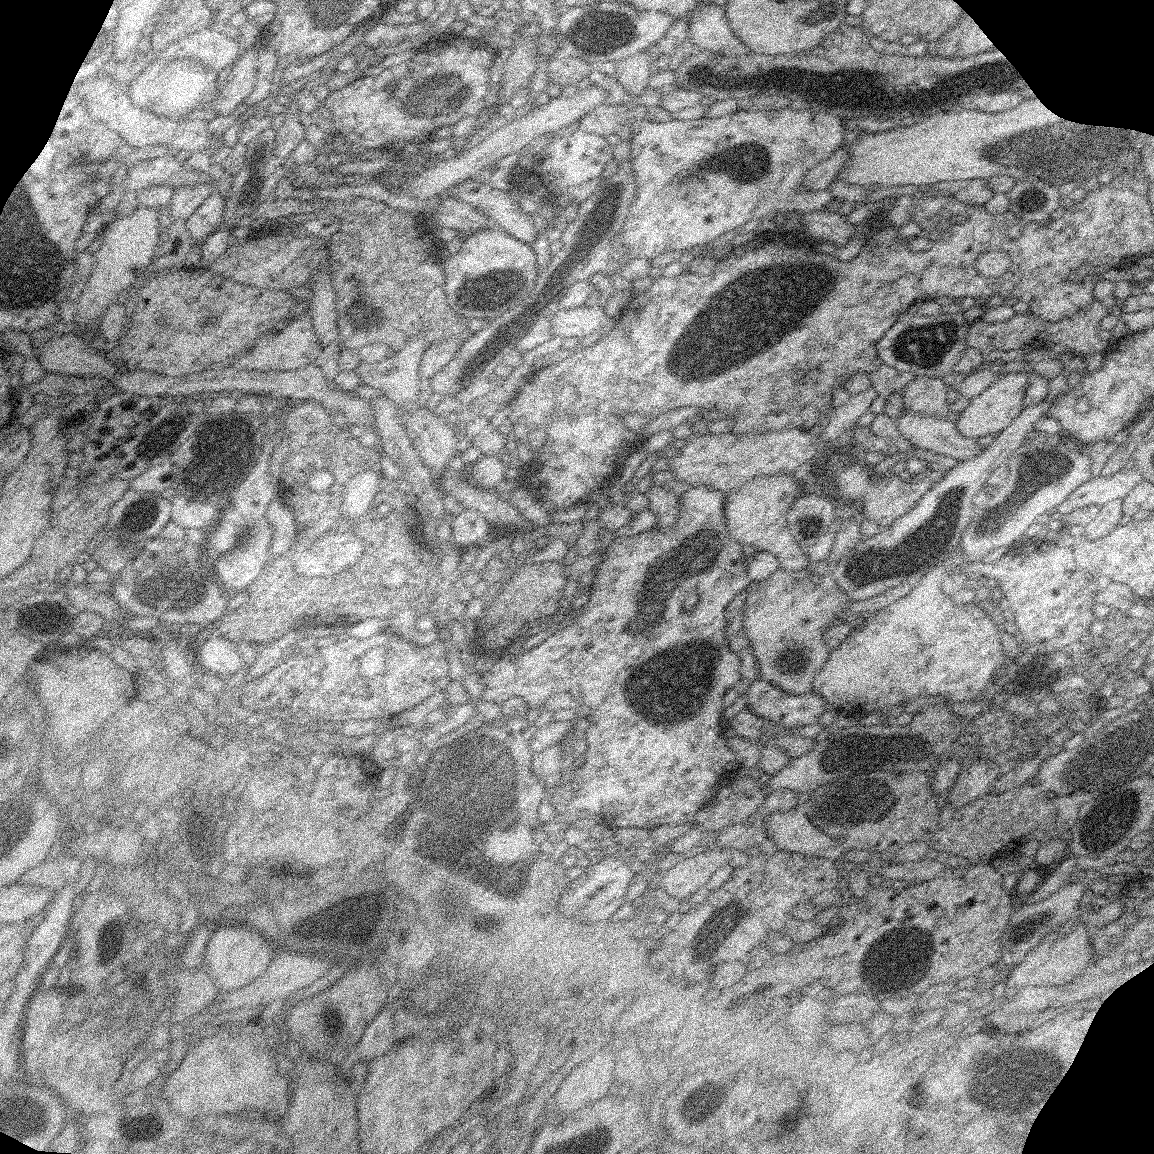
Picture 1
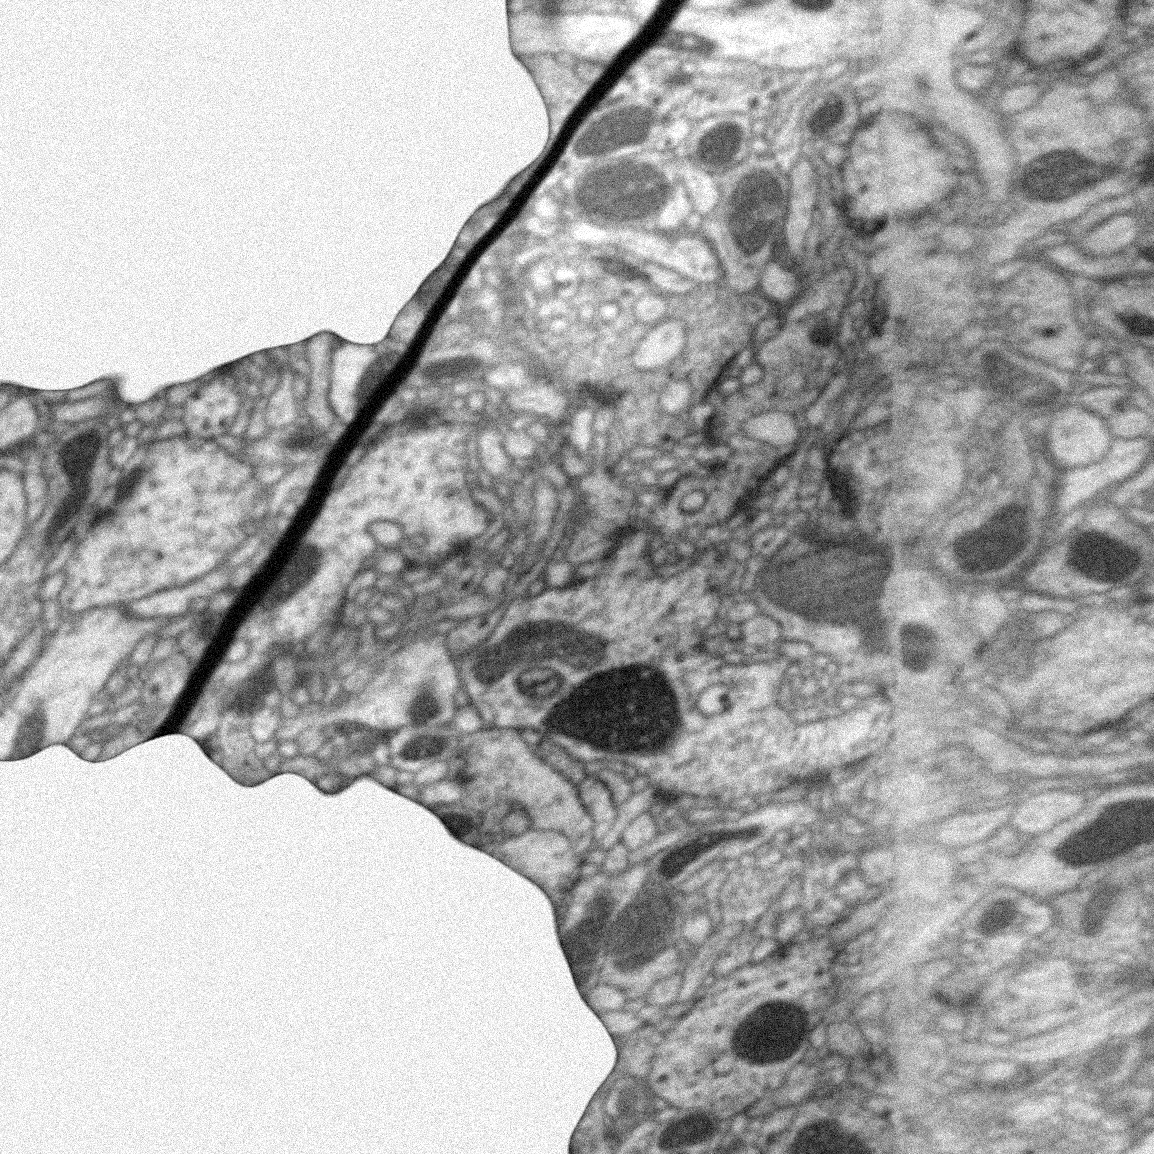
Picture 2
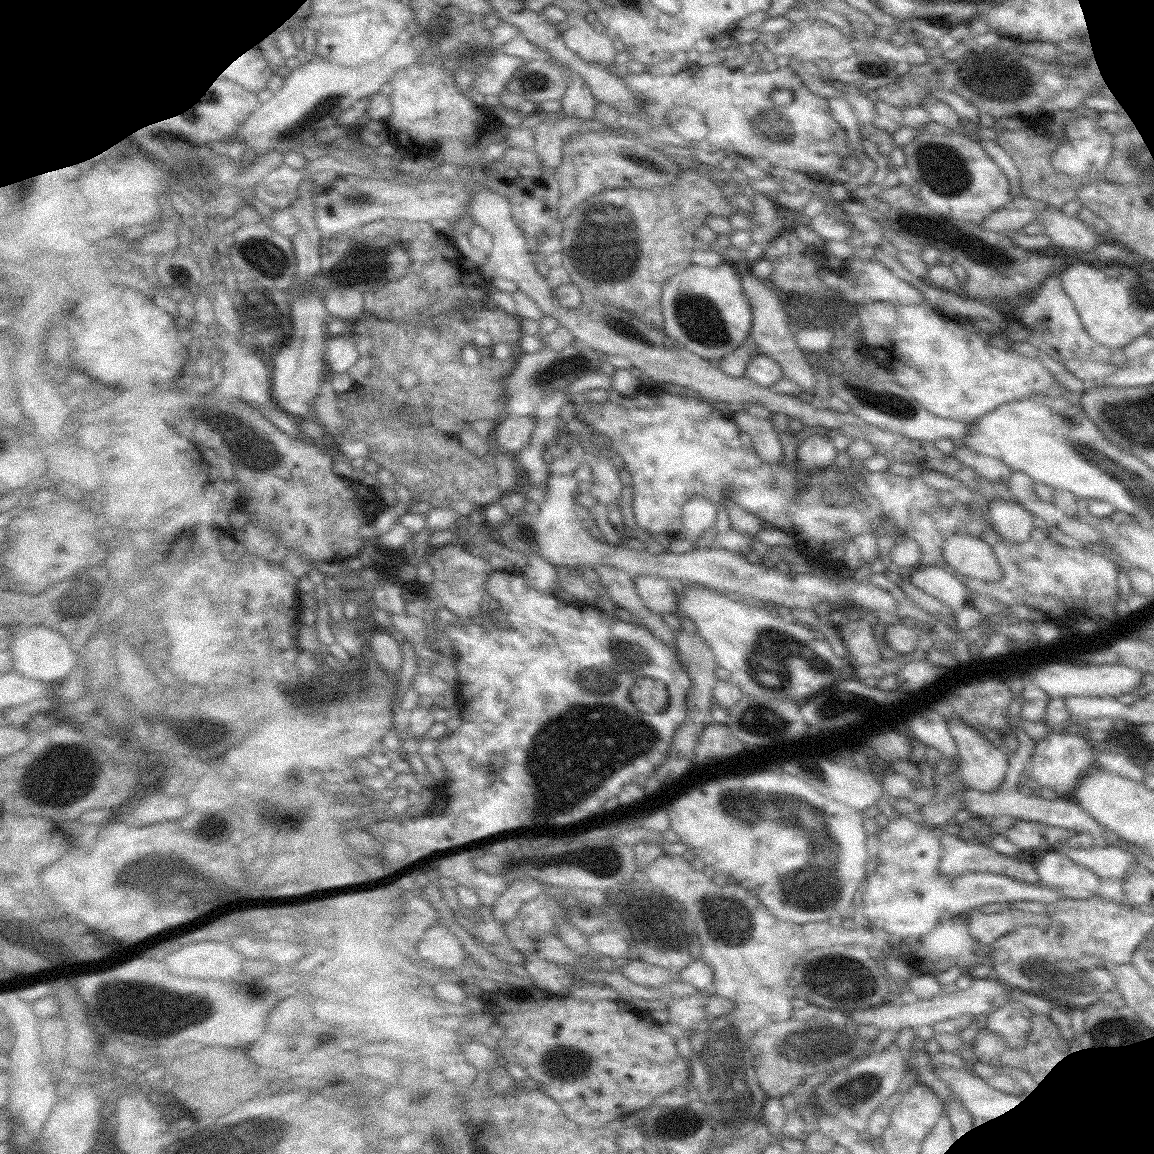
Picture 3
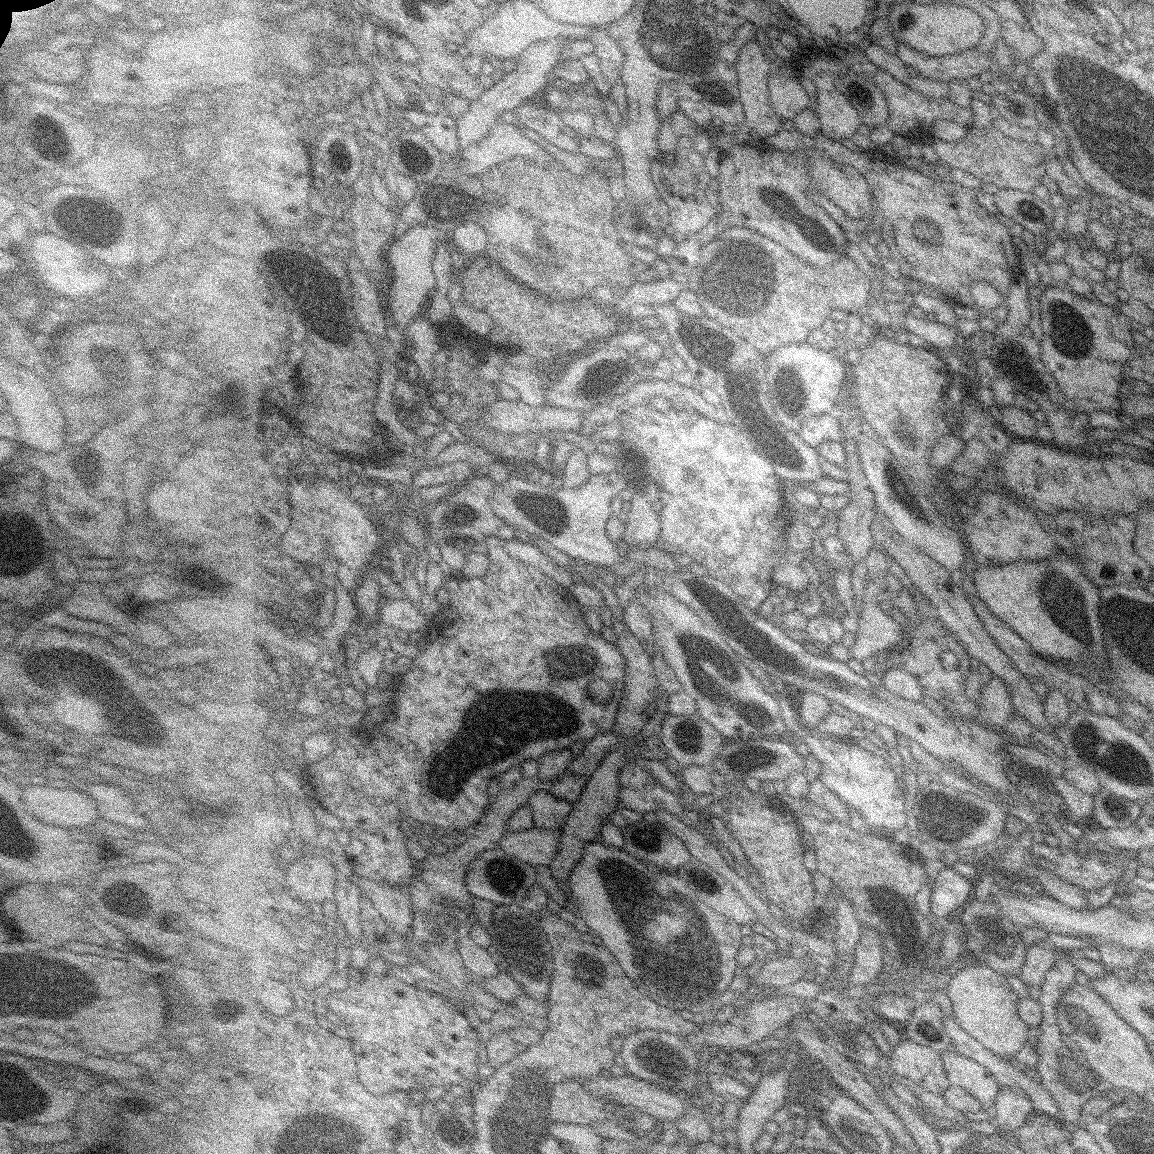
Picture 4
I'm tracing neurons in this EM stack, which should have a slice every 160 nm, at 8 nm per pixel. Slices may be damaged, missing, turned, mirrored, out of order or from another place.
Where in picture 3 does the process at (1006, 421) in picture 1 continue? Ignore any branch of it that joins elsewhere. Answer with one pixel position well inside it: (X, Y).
(1060, 680)

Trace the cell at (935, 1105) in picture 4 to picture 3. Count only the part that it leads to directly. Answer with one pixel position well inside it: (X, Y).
(906, 896)

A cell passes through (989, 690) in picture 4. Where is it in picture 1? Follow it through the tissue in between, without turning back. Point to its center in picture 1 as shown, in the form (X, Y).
(837, 229)

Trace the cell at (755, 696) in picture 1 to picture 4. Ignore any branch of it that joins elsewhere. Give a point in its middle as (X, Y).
(550, 812)

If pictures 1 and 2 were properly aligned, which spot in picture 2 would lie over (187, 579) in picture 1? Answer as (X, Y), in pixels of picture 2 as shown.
(742, 221)

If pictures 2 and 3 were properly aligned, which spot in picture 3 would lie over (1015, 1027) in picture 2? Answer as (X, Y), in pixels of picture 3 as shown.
(340, 1152)

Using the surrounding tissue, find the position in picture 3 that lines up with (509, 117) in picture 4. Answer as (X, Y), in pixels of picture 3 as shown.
(338, 181)

